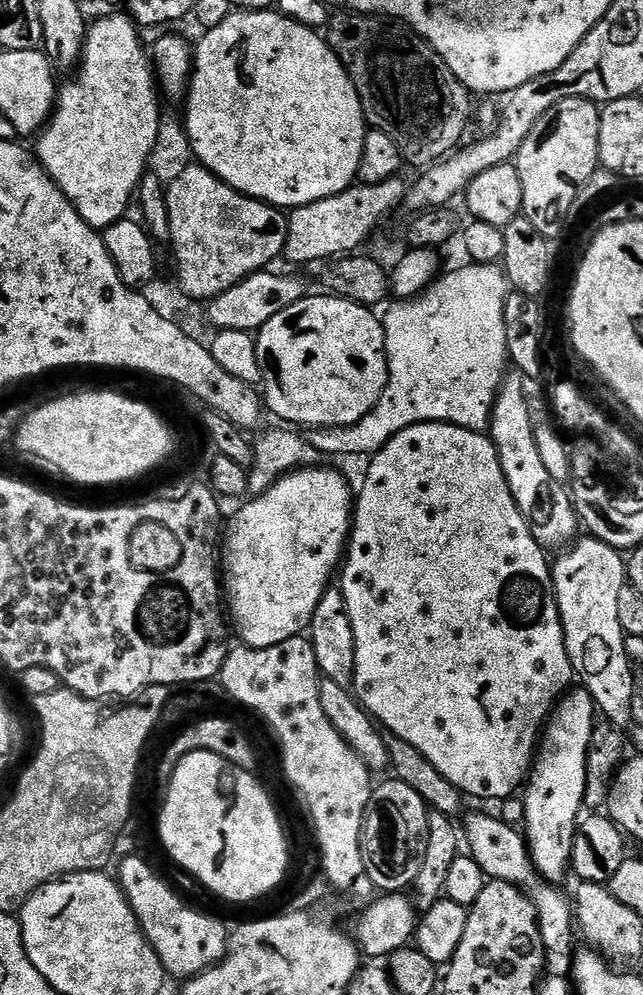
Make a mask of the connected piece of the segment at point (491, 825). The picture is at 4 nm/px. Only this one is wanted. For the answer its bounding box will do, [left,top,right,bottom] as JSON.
[462,812,574,977]

